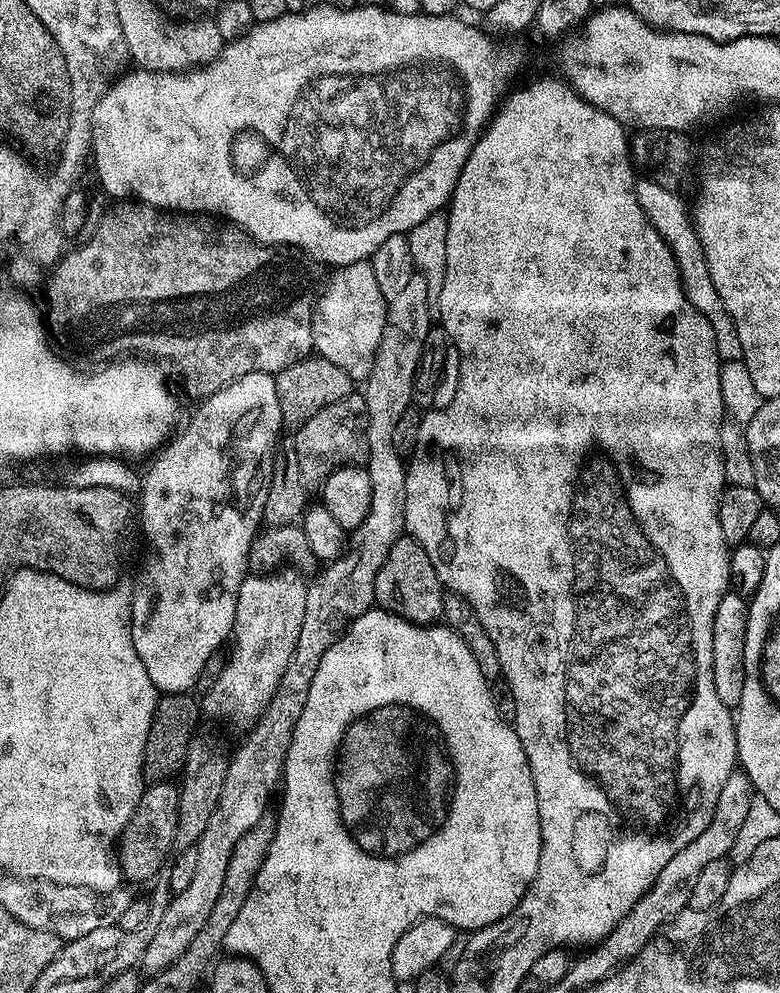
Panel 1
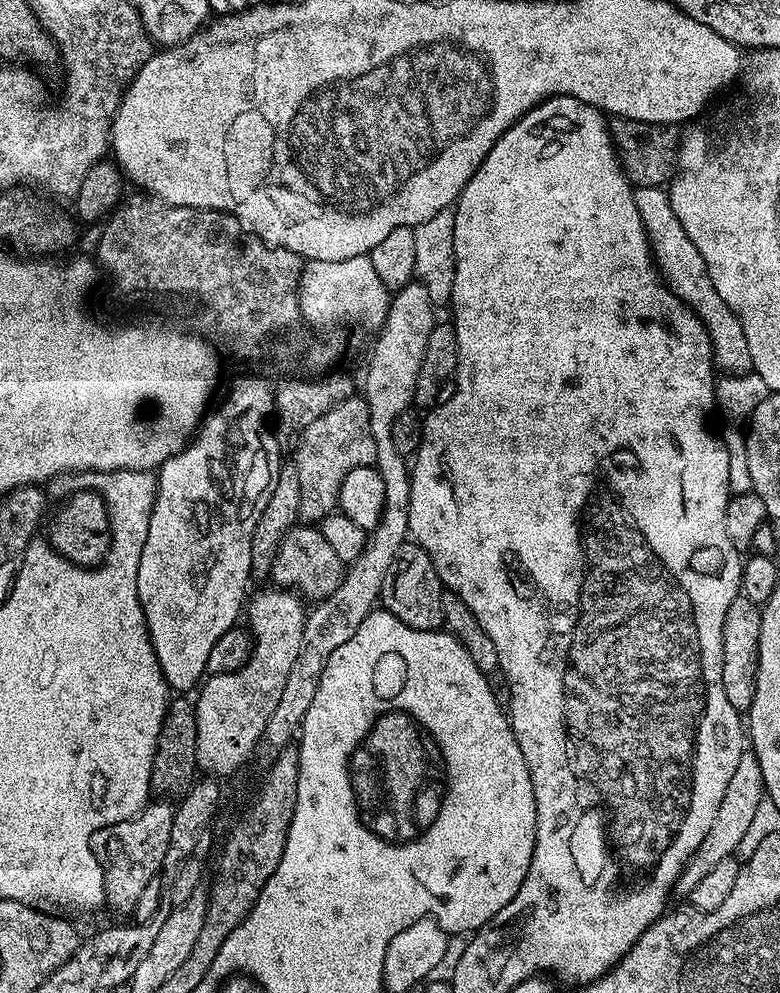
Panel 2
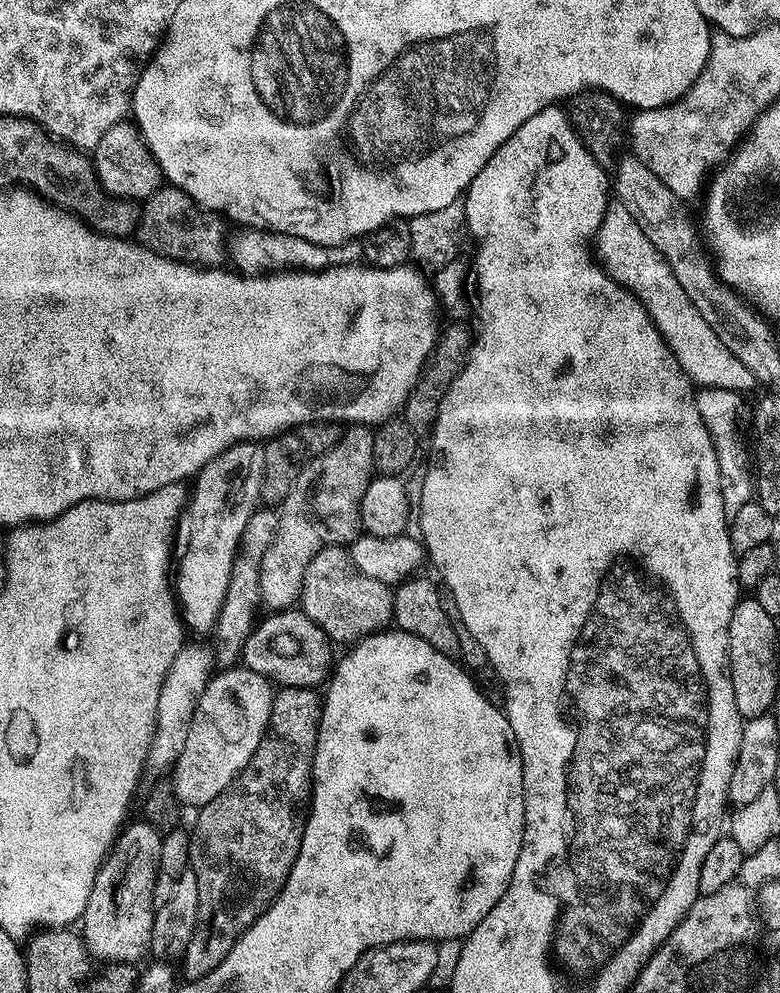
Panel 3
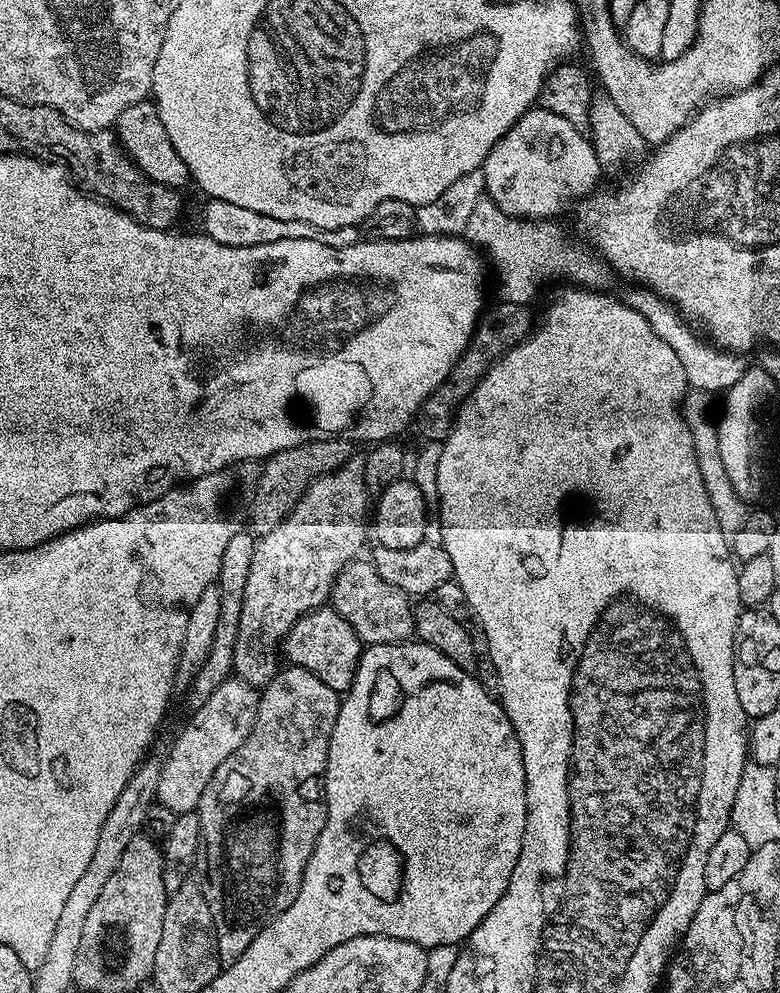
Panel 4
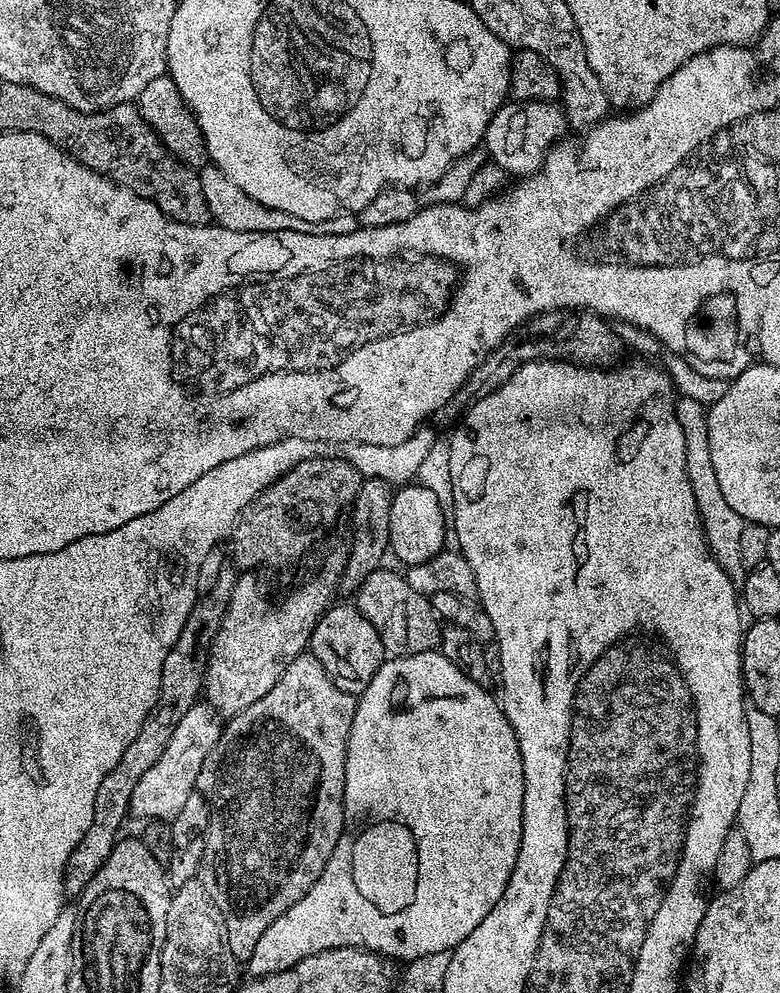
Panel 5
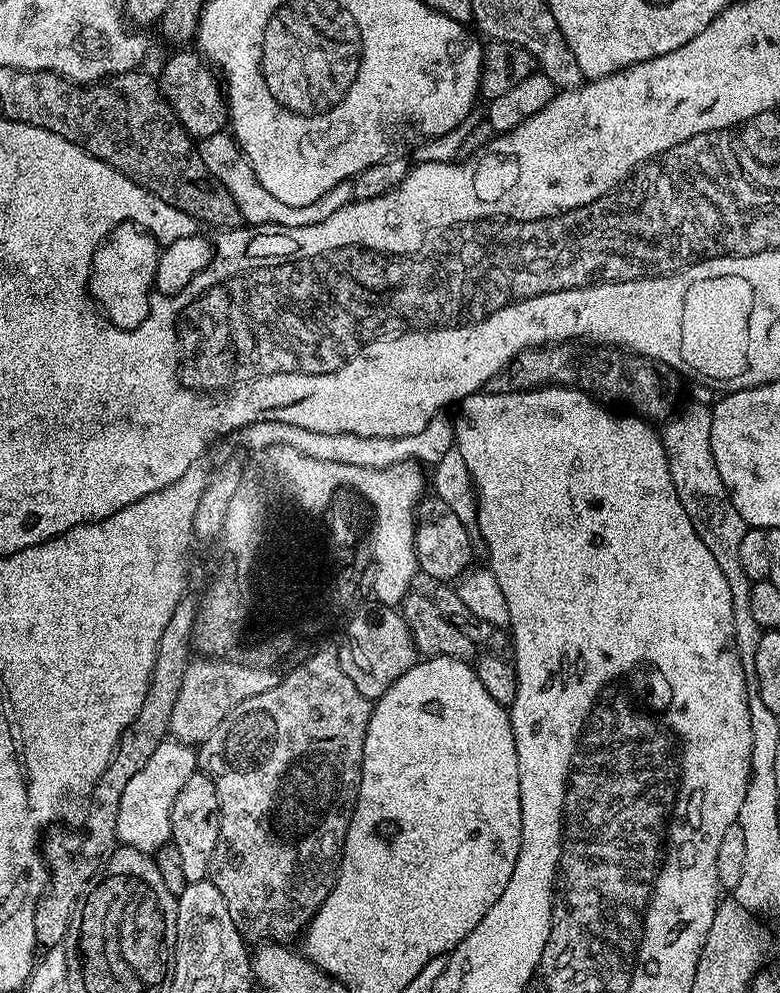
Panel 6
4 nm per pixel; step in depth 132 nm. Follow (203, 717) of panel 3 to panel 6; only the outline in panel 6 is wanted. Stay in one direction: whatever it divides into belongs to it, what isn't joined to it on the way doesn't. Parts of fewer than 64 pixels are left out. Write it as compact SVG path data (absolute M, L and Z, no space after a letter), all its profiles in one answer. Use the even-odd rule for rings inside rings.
M166 738L150 754L146 766L126 782L126 790L122 790L122 802L118 802L118 826L116 827L116 839L123 847L133 848L139 852L154 854L158 849L169 843L172 838L172 823L170 814L174 810L174 798L178 798L178 790L186 786L187 780L198 770L198 752L191 744L181 744L178 740Z

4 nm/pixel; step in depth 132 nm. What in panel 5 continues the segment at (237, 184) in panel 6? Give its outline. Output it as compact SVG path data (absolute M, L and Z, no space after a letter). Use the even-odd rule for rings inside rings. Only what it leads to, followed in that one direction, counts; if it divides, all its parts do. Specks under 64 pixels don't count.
M205 166L199 169L198 175L204 195L203 207L212 215L211 223L217 228L235 232L305 232L306 234L337 236L338 234L350 234L358 227L357 217L346 211L322 222L302 222L302 218L294 218L285 212L277 212L274 215L270 206L262 206L262 202L250 198L250 194L238 190L238 186L234 186L234 182L230 182L230 178L226 178L226 174L222 174L215 166Z

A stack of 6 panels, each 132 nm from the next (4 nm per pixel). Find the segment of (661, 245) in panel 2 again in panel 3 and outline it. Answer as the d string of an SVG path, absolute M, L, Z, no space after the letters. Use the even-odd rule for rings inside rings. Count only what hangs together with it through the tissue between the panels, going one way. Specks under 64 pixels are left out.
M609 199L604 222L596 232L594 250L608 275L644 303L644 309L650 314L656 329L664 335L693 385L734 390L741 394L748 394L752 387L757 387L754 374L750 374L750 370L726 348L722 338L710 330L706 318L698 314L694 302L690 302L682 286L678 286L678 278L674 278L674 270L670 270L666 258L654 250L654 242L642 234L642 226L621 200Z

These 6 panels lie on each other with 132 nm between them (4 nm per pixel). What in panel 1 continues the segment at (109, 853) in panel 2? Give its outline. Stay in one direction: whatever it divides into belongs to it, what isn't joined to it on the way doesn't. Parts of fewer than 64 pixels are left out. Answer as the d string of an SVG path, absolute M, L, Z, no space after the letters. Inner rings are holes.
M172 782L149 783L140 796L140 801L130 822L124 827L124 832L118 841L118 855L120 868L125 877L137 876L138 879L144 880L147 876L158 875L160 867L162 867L162 872L169 859L168 851L173 851L176 843L176 827L178 826L180 790L175 783L168 783Z

